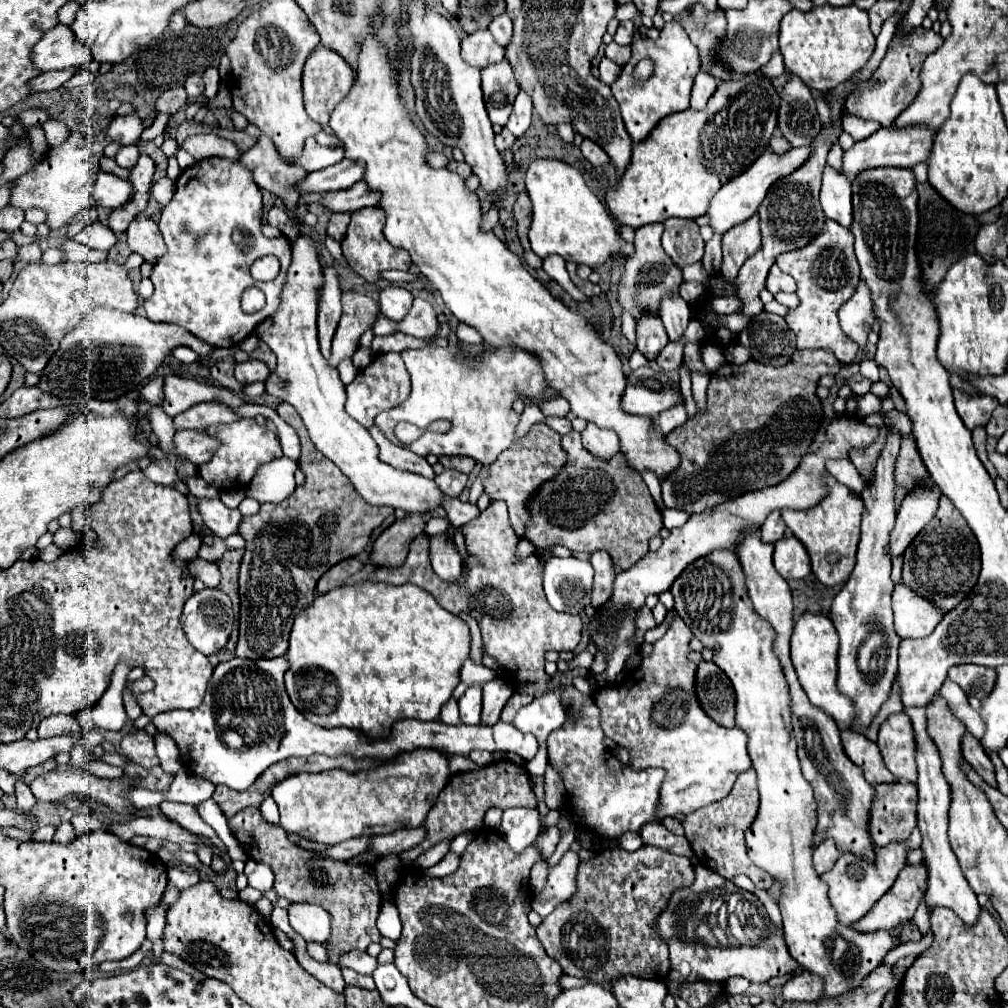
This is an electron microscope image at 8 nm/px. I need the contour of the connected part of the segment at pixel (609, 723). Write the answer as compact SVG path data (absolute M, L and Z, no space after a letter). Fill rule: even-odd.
M676 617L666 635L654 643L652 655L644 657L640 667L626 673L628 677L622 685L602 687L594 697L602 715L604 735L628 749L628 765L634 771L648 767L662 767L666 771L656 807L658 821L678 813L688 815L712 801L720 801L730 793L736 777L752 765L746 751L746 733L738 727L718 727L716 721L706 717L694 697L696 663L686 657L690 639L692 631Z

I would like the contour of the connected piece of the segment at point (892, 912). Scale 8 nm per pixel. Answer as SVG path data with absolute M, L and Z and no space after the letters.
M906 865L902 873L898 873L896 883L892 885L890 893L870 909L858 925L852 925L856 931L878 931L878 929L892 929L900 921L910 921L926 893L928 871L926 865Z

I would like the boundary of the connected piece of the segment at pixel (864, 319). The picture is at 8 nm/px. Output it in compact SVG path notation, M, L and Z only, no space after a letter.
M860 281L856 293L840 307L838 319L840 319L840 329L860 347L866 347L866 337L876 319L872 315L870 291L866 289L864 281Z

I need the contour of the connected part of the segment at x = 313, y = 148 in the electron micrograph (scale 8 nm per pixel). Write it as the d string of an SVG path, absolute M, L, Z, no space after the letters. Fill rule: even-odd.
M310 137L310 139L306 139L302 157L298 157L294 163L308 169L308 171L318 171L318 169L330 167L342 159L344 159L342 147L322 147L316 143L314 137Z

